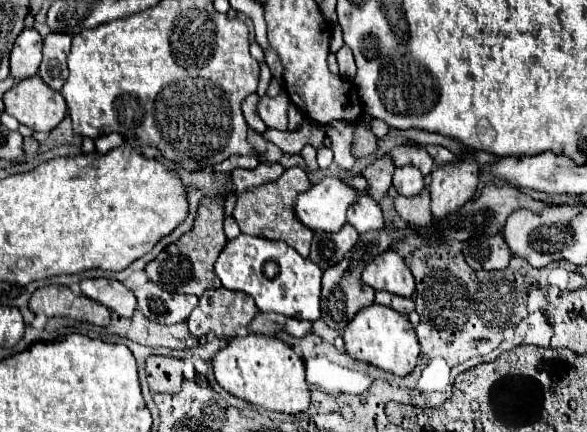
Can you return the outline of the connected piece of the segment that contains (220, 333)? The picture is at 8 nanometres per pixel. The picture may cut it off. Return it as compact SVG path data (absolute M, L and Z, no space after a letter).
M216 288L200 296L198 306L188 318L188 326L194 336L216 334L218 338L230 338L234 336L236 328L248 326L256 312L258 308L252 296L226 288Z

